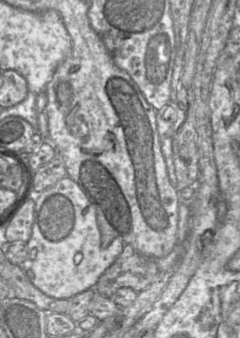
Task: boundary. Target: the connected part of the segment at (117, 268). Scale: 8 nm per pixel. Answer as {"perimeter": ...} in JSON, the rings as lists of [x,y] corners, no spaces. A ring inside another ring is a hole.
{"perimeter":[[[125,244],[116,261],[99,278],[95,289],[108,298],[122,287],[139,293],[147,289],[159,273],[156,259],[139,253],[130,244]]]}

